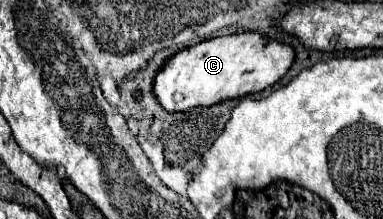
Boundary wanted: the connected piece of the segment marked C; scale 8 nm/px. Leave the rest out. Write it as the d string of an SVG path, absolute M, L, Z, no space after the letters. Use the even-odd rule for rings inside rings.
M242 32L212 38L174 54L158 72L154 94L170 112L184 112L196 106L212 106L230 98L242 98L274 86L292 66L294 48L288 42L272 40L258 32Z

